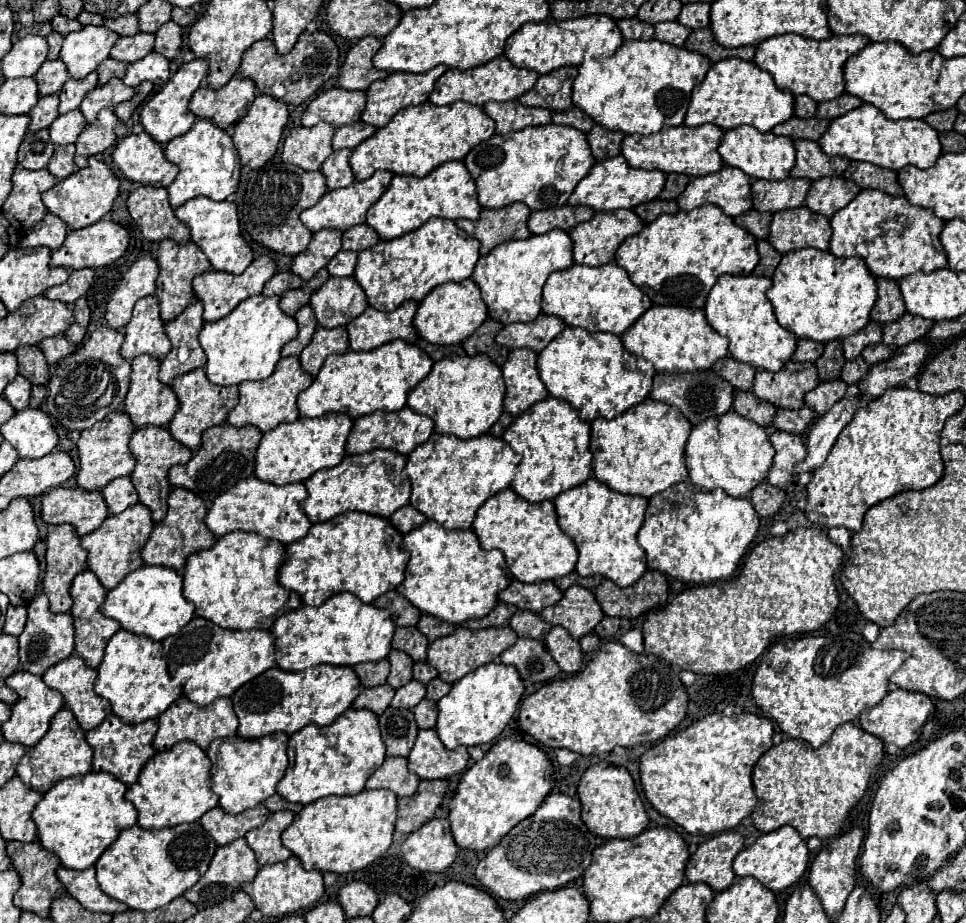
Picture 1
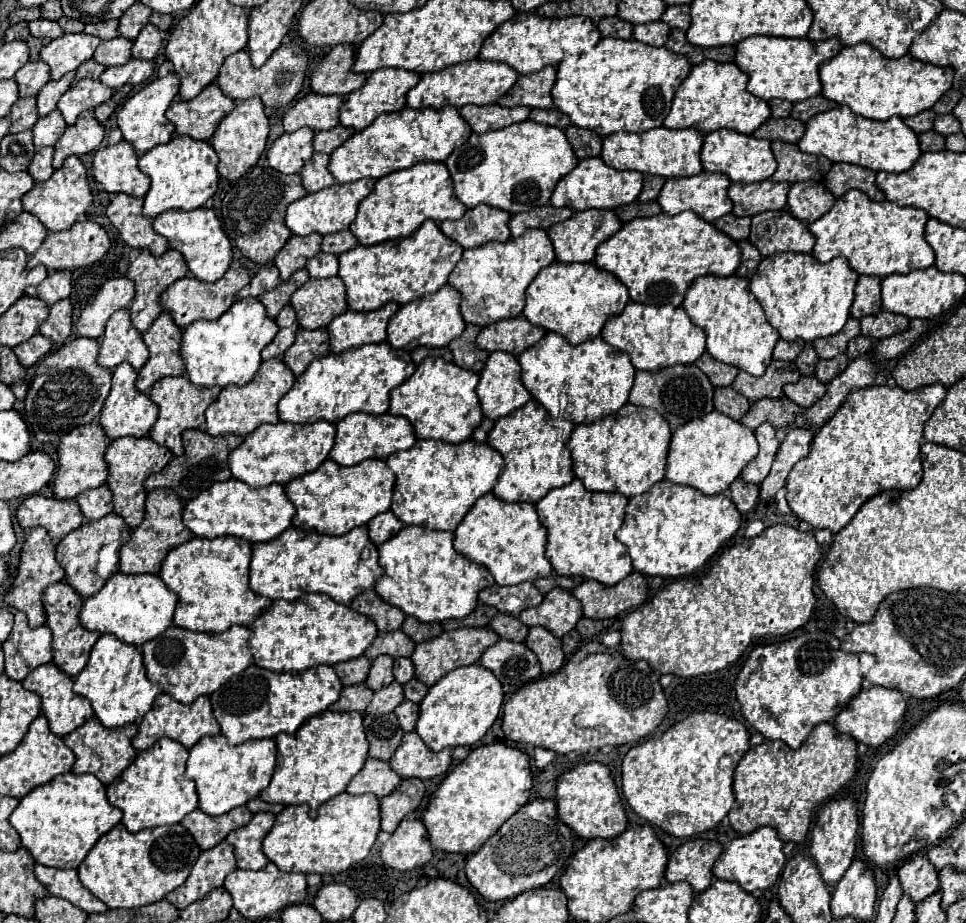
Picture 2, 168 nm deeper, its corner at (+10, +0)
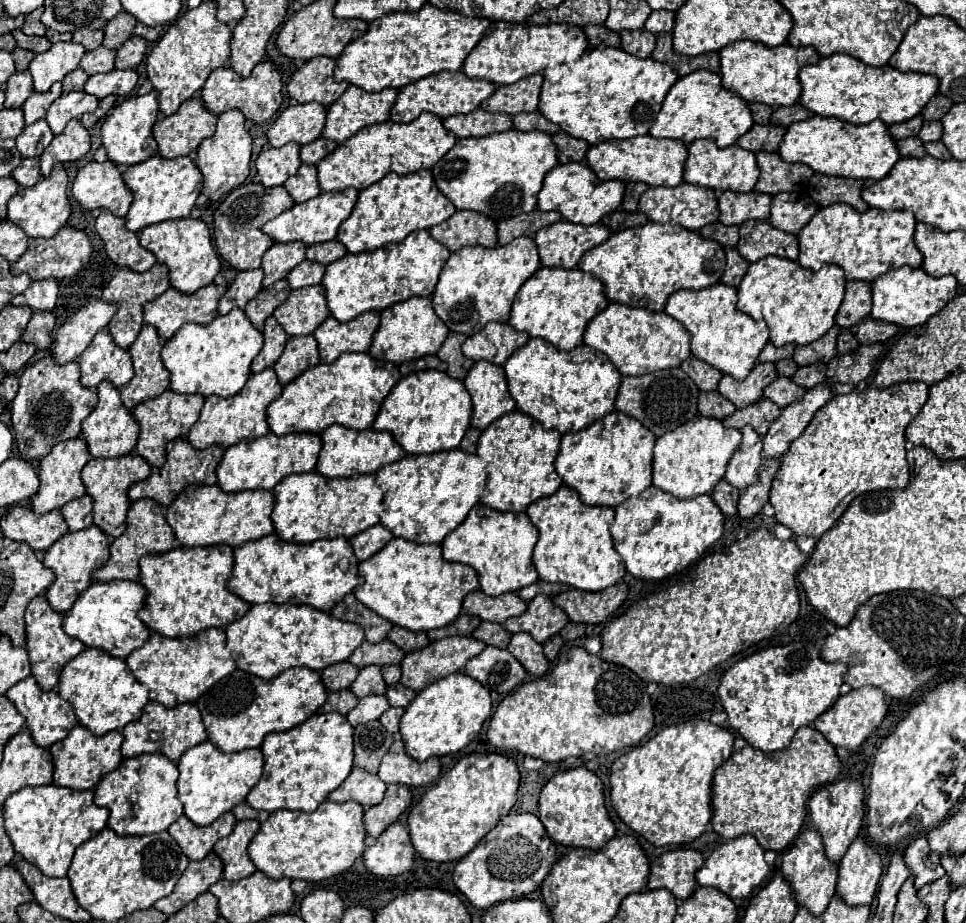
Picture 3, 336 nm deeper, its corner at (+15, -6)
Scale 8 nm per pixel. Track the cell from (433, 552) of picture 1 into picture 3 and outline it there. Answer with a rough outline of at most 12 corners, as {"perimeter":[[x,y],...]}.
{"perimeter":[[393,538],[355,598],[413,632],[443,628],[479,588],[439,544]]}

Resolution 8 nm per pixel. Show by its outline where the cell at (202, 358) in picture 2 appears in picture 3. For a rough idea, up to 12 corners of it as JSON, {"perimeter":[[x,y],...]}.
{"perimeter":[[243,310],[185,324],[161,348],[169,390],[229,398],[261,332]]}

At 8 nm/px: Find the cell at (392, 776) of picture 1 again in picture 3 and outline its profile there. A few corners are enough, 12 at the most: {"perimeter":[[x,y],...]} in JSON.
{"perimeter":[[361,768],[327,796],[369,808],[383,800],[387,784]]}

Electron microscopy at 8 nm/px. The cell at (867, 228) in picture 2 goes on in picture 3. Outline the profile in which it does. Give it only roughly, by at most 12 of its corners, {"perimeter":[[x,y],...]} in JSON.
{"perimeter":[[819,208],[799,264],[873,282],[919,268],[911,212]]}

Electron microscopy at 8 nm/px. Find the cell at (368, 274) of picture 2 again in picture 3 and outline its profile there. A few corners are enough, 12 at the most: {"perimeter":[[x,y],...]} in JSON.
{"perimeter":[[417,230],[325,270],[349,322],[431,296],[451,252]]}

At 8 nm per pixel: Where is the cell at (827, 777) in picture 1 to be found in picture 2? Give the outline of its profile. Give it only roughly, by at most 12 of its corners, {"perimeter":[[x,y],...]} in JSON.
{"perimeter":[[818,724],[798,750],[750,748],[734,772],[736,832],[806,840],[856,774],[858,742]]}

